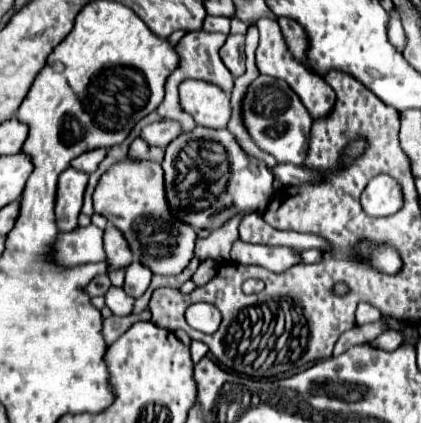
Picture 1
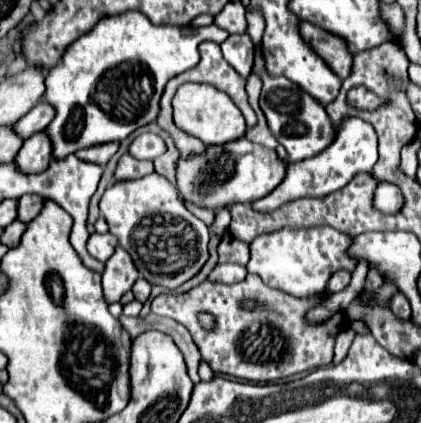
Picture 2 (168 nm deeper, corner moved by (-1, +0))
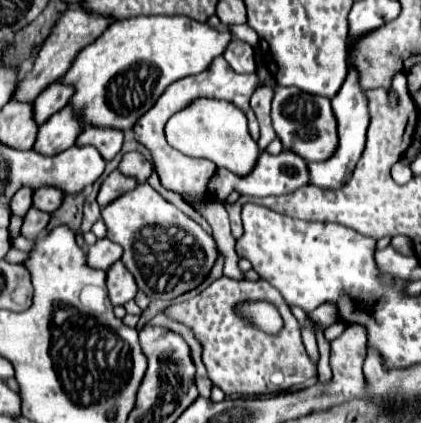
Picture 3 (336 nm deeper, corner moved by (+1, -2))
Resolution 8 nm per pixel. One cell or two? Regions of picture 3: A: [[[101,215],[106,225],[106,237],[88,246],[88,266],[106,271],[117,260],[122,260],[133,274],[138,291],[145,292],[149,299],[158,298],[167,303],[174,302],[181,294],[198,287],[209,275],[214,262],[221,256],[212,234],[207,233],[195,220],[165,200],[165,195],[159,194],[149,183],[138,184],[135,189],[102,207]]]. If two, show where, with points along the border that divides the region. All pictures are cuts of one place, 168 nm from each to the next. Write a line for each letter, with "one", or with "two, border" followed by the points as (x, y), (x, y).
A: two, border (105, 237), (116, 241), (122, 247), (120, 259)

